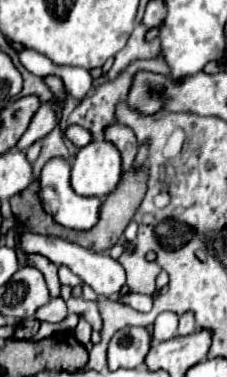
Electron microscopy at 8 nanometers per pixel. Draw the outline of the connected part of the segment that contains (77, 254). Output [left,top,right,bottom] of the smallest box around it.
[19,230,125,296]

